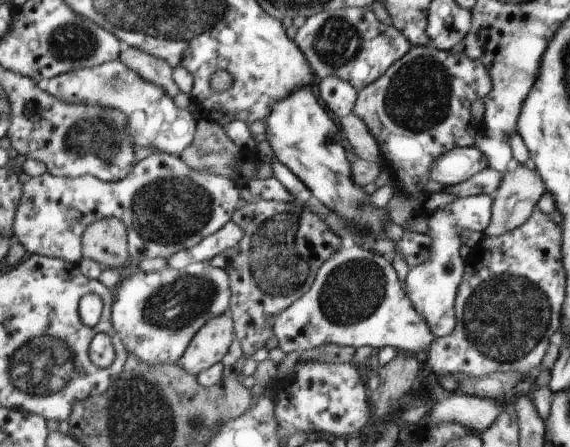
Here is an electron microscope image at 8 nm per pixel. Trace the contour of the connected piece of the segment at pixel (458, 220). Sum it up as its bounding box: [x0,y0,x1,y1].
[405,194,492,337]

